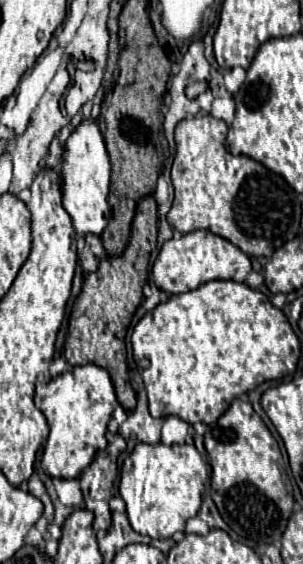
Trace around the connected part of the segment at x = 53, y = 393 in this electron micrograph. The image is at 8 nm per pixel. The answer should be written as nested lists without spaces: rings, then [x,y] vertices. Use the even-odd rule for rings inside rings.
[[[92,363],[70,367],[62,375],[54,377],[44,389],[40,387],[34,395],[34,403],[44,413],[50,427],[42,455],[44,473],[58,479],[78,479],[80,473],[92,463],[96,451],[106,449],[106,425],[112,411],[118,407],[108,371]]]

